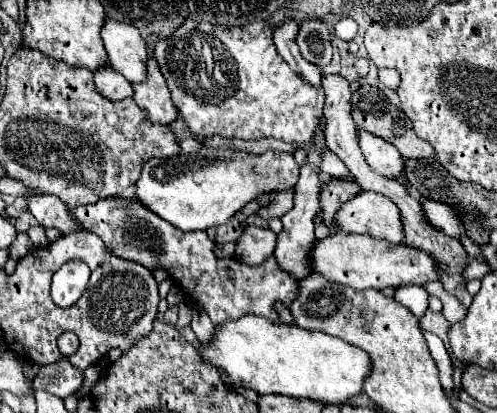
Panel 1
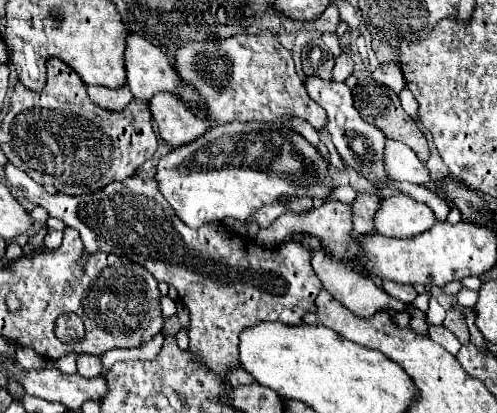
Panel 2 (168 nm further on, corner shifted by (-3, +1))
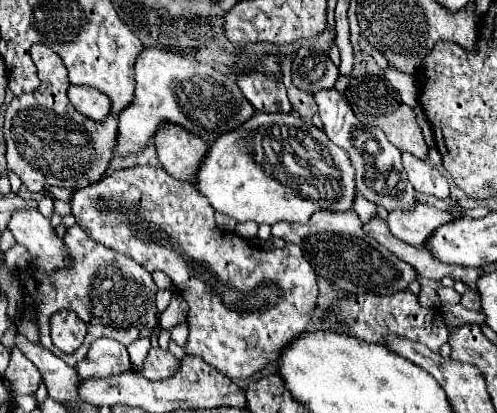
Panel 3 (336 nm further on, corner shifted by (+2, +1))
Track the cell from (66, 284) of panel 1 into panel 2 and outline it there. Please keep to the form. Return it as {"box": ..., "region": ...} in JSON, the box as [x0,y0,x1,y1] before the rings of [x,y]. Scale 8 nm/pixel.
{"box":[5,164,323,378],"region":[[[5,164],[5,176],[9,186],[23,192],[23,196],[45,208],[49,216],[59,218],[65,222],[65,226],[71,226],[79,230],[85,250],[79,258],[79,266],[85,268],[87,260],[95,252],[107,252],[115,256],[125,256],[141,266],[145,266],[157,280],[167,282],[179,292],[179,298],[185,302],[185,306],[191,312],[191,326],[189,326],[189,350],[199,356],[217,376],[225,378],[225,372],[239,366],[239,334],[243,328],[255,326],[263,320],[277,320],[283,324],[301,324],[301,316],[305,312],[315,312],[315,296],[319,294],[319,288],[323,284],[315,276],[309,252],[303,248],[299,240],[289,240],[277,248],[265,248],[257,244],[251,238],[243,238],[235,234],[233,230],[225,228],[219,222],[205,224],[201,228],[189,228],[185,226],[173,212],[173,208],[167,204],[167,200],[159,194],[157,182],[141,180],[137,176],[127,178],[125,182],[113,182],[107,184],[103,190],[87,194],[87,196],[67,196],[67,194],[47,194],[41,184],[33,182],[23,170]]]}

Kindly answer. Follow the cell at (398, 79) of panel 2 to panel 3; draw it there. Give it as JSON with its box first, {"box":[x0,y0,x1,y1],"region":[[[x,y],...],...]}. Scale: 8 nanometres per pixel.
{"box":[386,68,418,108],"region":[[[388,68],[386,70],[386,80],[400,92],[402,100],[408,106],[412,106],[412,108],[418,106],[418,82],[416,82],[414,76],[398,72],[396,68]]]}

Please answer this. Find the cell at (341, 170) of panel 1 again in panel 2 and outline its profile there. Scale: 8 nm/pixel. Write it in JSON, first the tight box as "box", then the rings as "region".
{"box":[291,120,319,148],"region":[[[291,120],[291,122],[293,122],[293,128],[295,128],[307,142],[311,142],[311,146],[319,148],[319,134],[317,134],[307,122],[301,122],[301,120]]]}

